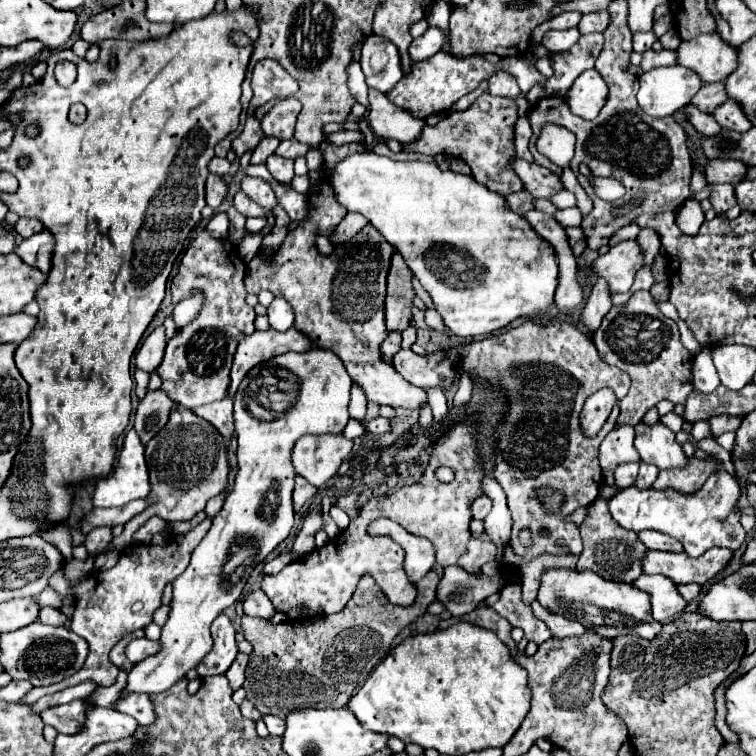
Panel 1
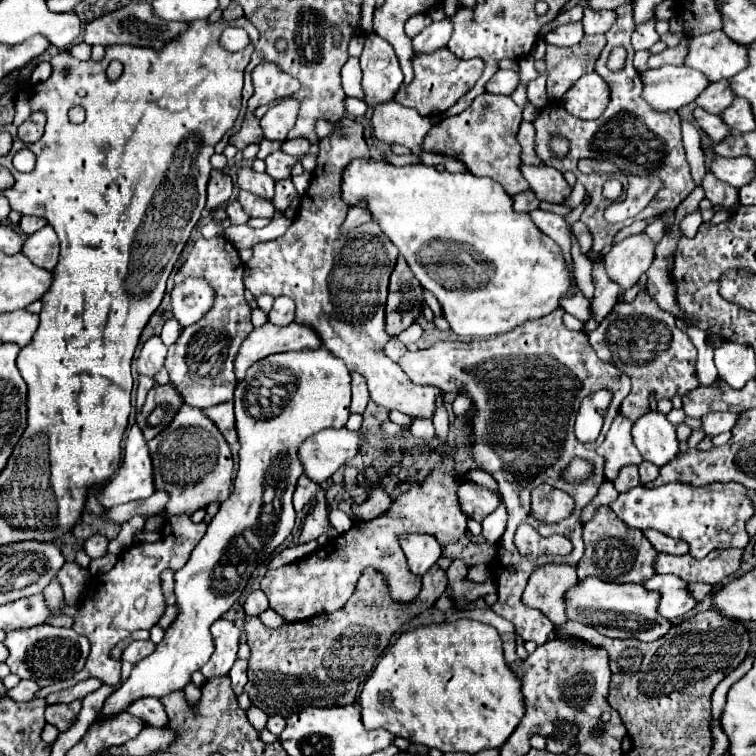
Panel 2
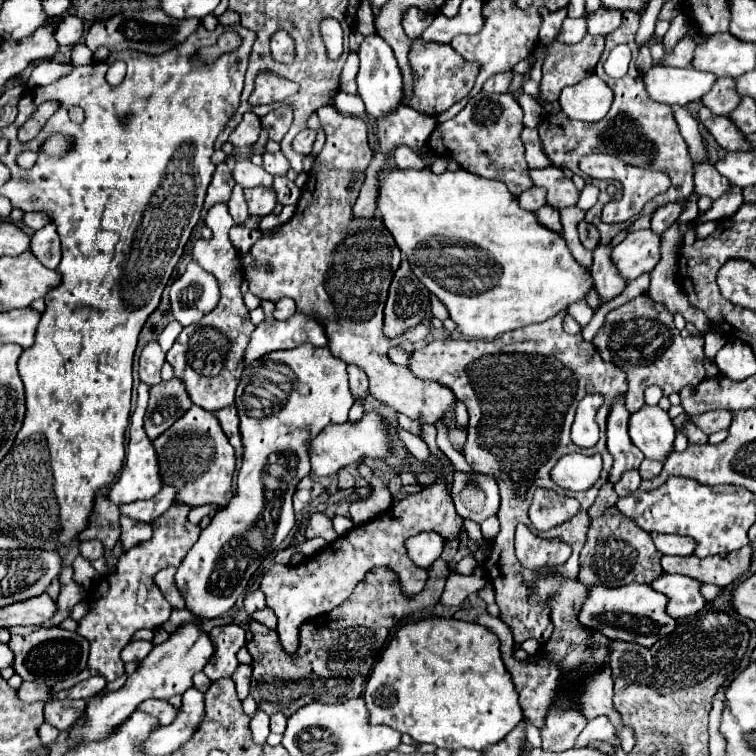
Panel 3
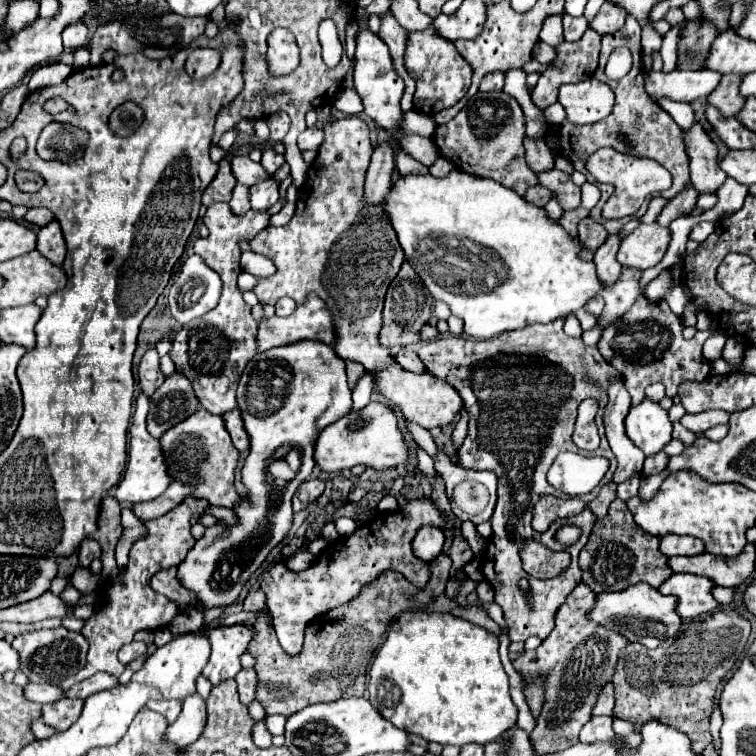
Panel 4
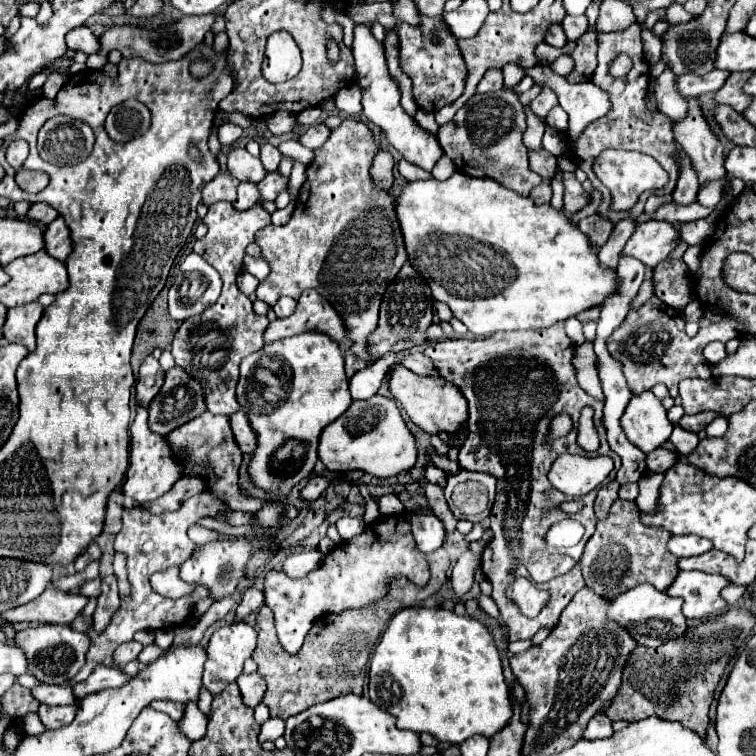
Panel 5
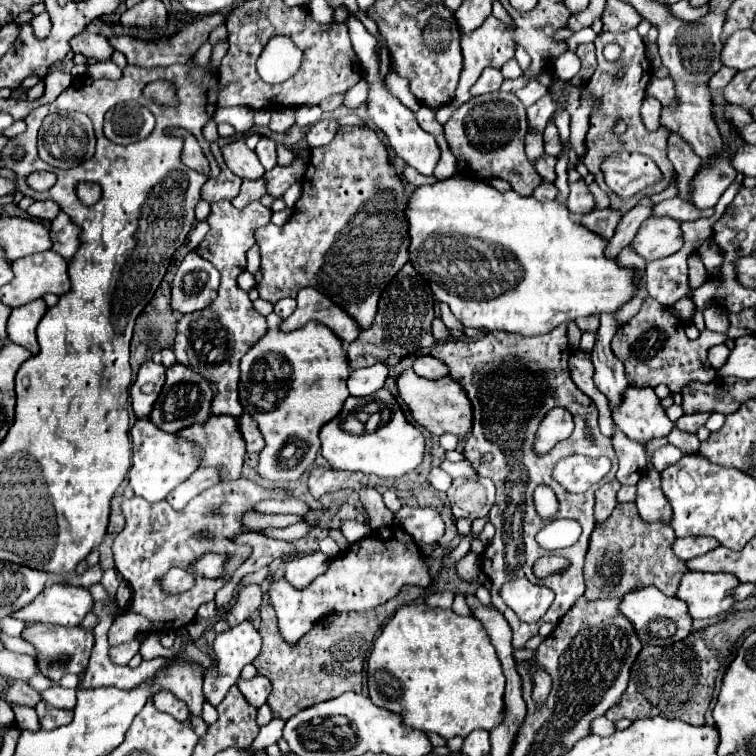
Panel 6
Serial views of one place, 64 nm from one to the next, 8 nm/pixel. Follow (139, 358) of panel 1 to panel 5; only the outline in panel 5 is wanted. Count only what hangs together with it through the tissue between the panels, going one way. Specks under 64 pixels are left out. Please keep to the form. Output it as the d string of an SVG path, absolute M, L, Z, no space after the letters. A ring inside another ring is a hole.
M148 356L138 372L138 382L136 382L136 400L148 408L152 398L160 392L164 384L164 372L154 356Z

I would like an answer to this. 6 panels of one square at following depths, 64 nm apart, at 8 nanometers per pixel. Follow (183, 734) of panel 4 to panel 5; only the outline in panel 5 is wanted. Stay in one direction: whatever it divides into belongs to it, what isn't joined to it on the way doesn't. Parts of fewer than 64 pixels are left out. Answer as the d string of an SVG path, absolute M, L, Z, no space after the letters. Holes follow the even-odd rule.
M188 704L184 720L180 720L180 730L184 730L184 734L192 740L200 740L206 734L206 724L208 720L200 708L196 704Z

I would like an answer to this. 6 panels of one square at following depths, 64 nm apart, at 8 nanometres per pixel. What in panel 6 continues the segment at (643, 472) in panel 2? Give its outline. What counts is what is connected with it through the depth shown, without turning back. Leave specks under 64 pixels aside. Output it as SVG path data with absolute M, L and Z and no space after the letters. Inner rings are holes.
M666 444L666 446L660 446L660 448L654 452L652 466L654 466L658 472L662 472L664 468L676 464L680 458L682 458L680 448L676 448L676 446L672 446L672 444Z

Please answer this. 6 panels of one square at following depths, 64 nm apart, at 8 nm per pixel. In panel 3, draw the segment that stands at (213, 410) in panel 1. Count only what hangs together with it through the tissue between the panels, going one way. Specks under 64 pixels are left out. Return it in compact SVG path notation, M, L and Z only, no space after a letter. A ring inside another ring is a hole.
M236 406L232 408L222 408L220 412L214 412L214 416L220 420L220 426L224 428L230 444L236 448L236 452L242 452L242 436L240 436L240 418L238 418L238 410Z

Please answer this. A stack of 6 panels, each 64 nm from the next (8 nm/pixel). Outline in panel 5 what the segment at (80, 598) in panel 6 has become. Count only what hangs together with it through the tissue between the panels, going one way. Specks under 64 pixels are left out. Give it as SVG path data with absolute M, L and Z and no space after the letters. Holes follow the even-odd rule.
M48 586L40 598L32 604L24 604L4 612L2 616L10 622L50 622L50 624L70 624L78 618L88 604L88 598L80 592L62 592Z

